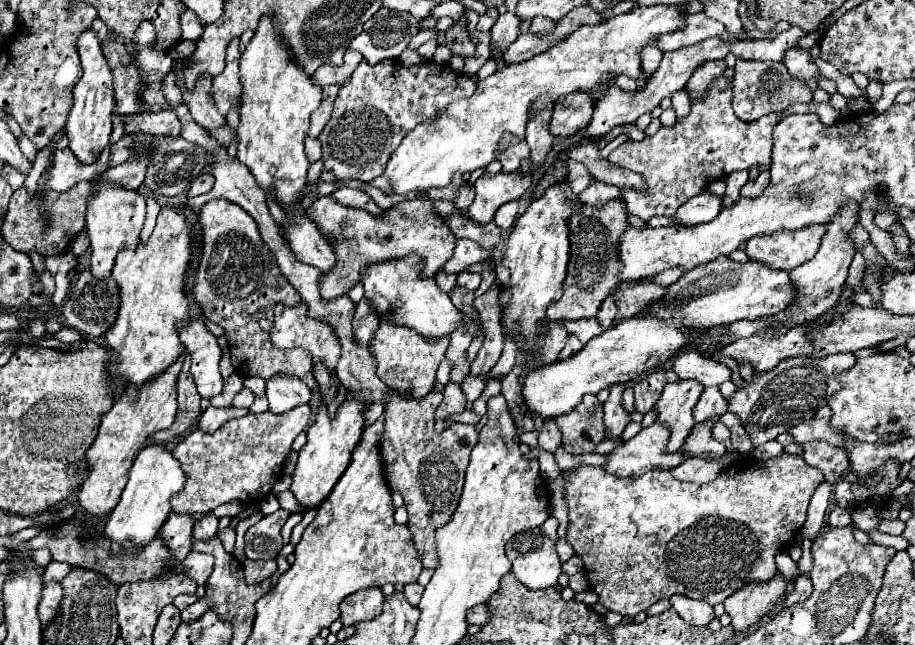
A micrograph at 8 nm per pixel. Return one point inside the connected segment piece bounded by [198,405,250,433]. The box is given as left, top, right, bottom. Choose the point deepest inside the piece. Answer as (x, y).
(212, 418)

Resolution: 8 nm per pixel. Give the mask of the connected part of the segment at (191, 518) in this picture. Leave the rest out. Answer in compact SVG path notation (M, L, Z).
M170 513L166 523L162 525L158 537L164 539L164 545L168 547L168 551L172 551L172 563L180 563L190 553L192 525L196 519L198 515Z

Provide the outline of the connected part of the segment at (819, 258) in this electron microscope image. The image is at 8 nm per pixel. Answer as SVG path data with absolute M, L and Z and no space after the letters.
M848 203L848 205L832 219L832 223L828 223L828 231L826 231L826 235L824 235L824 239L822 239L822 243L820 243L820 249L818 249L818 253L814 255L814 259L802 263L800 267L796 267L796 269L790 273L792 285L794 285L794 287L800 287L800 289L798 289L798 291L800 291L800 301L796 301L796 303L790 307L792 317L790 317L788 321L784 321L784 323L778 323L778 321L776 321L776 323L772 323L772 325L768 325L768 327L778 329L778 331L784 333L788 327L794 327L796 323L804 323L804 321L808 321L808 319L816 319L816 317L820 317L826 309L830 309L830 307L836 305L836 301L838 301L838 297L840 297L840 293L842 293L842 285L844 285L846 275L848 275L850 261L852 261L852 257L854 257L854 253L856 253L854 245L846 239L848 231L852 229L852 225L854 225L856 221L858 221L858 205L856 205L856 203Z

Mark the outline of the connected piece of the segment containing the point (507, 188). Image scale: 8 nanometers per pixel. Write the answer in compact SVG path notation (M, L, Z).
M484 173L474 183L474 203L468 207L468 217L476 223L492 221L496 209L512 199L518 199L528 187L532 185L530 175L518 173L498 173L488 175Z

